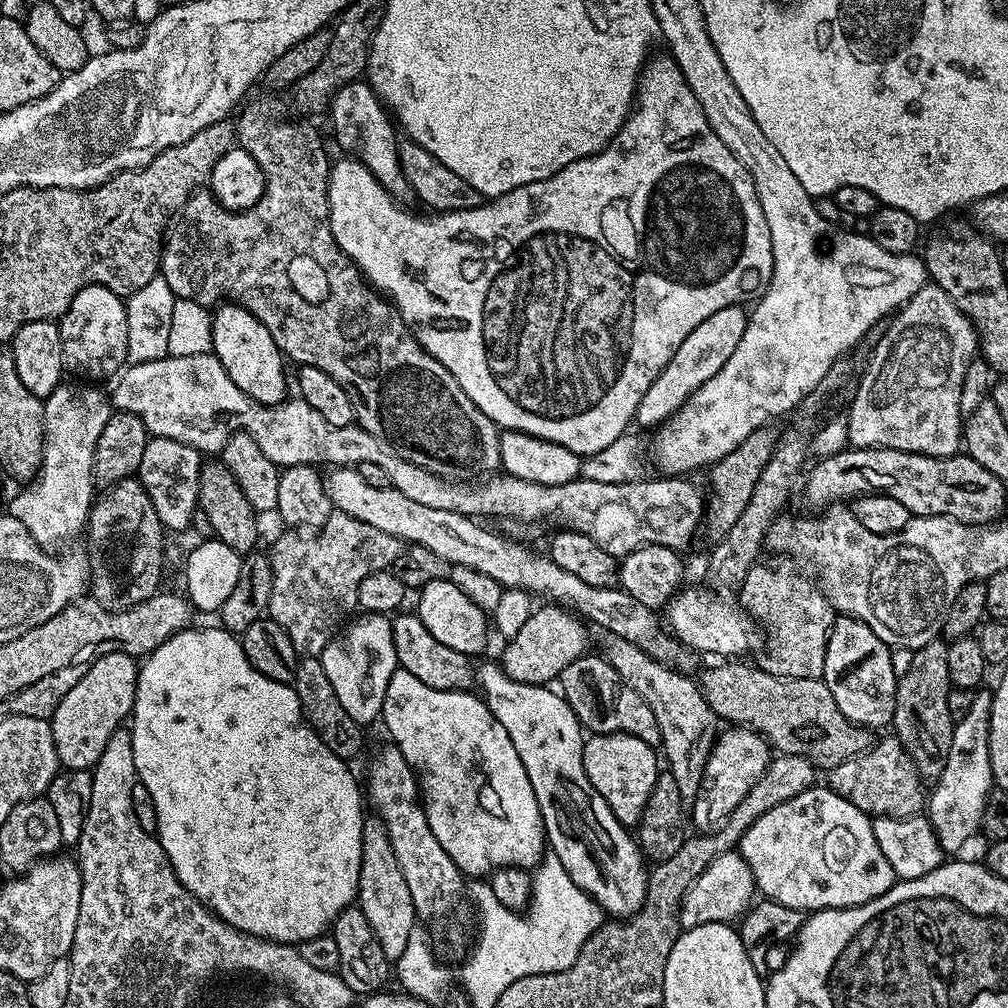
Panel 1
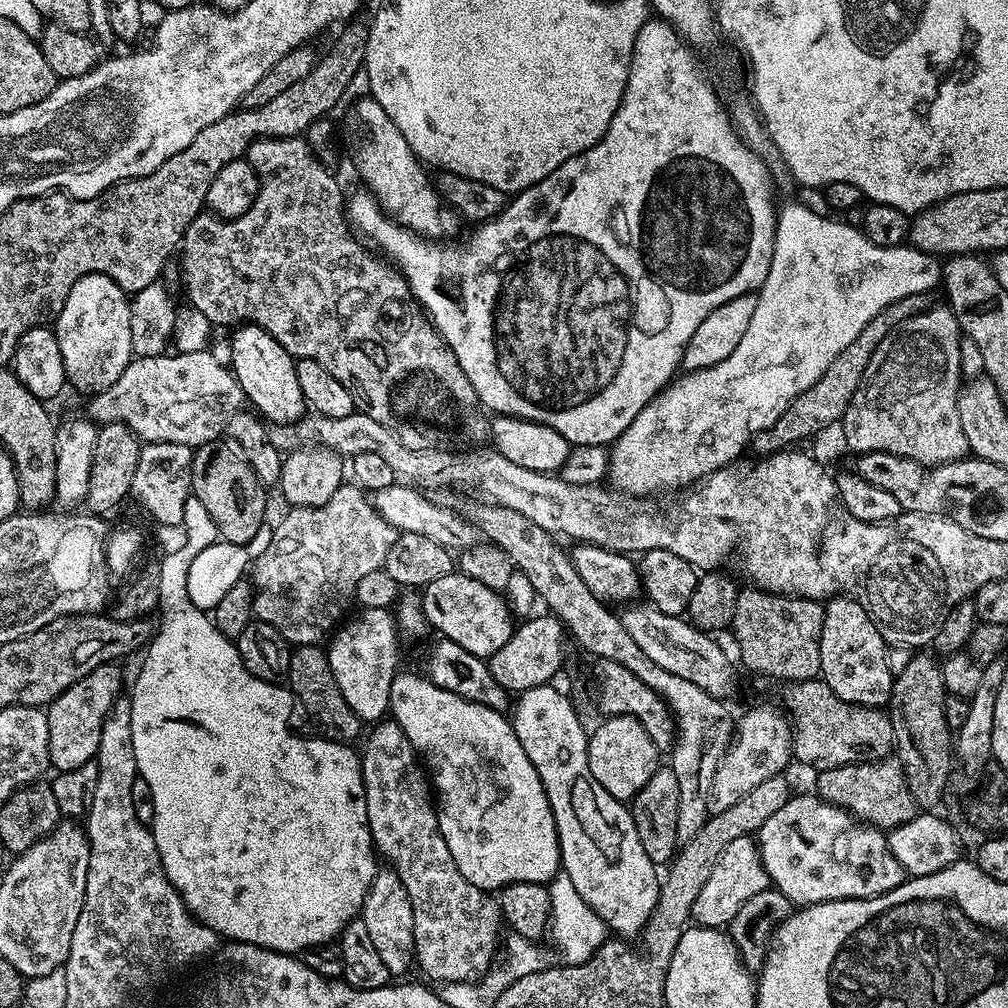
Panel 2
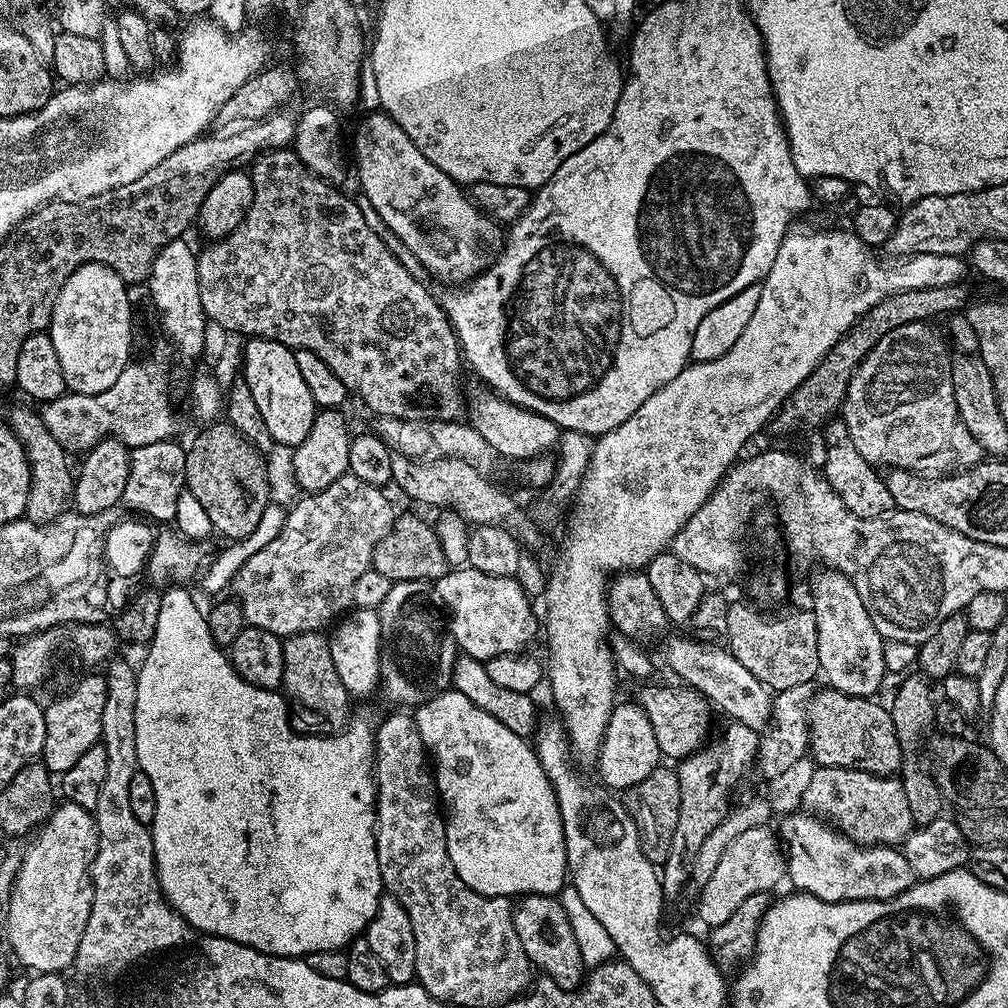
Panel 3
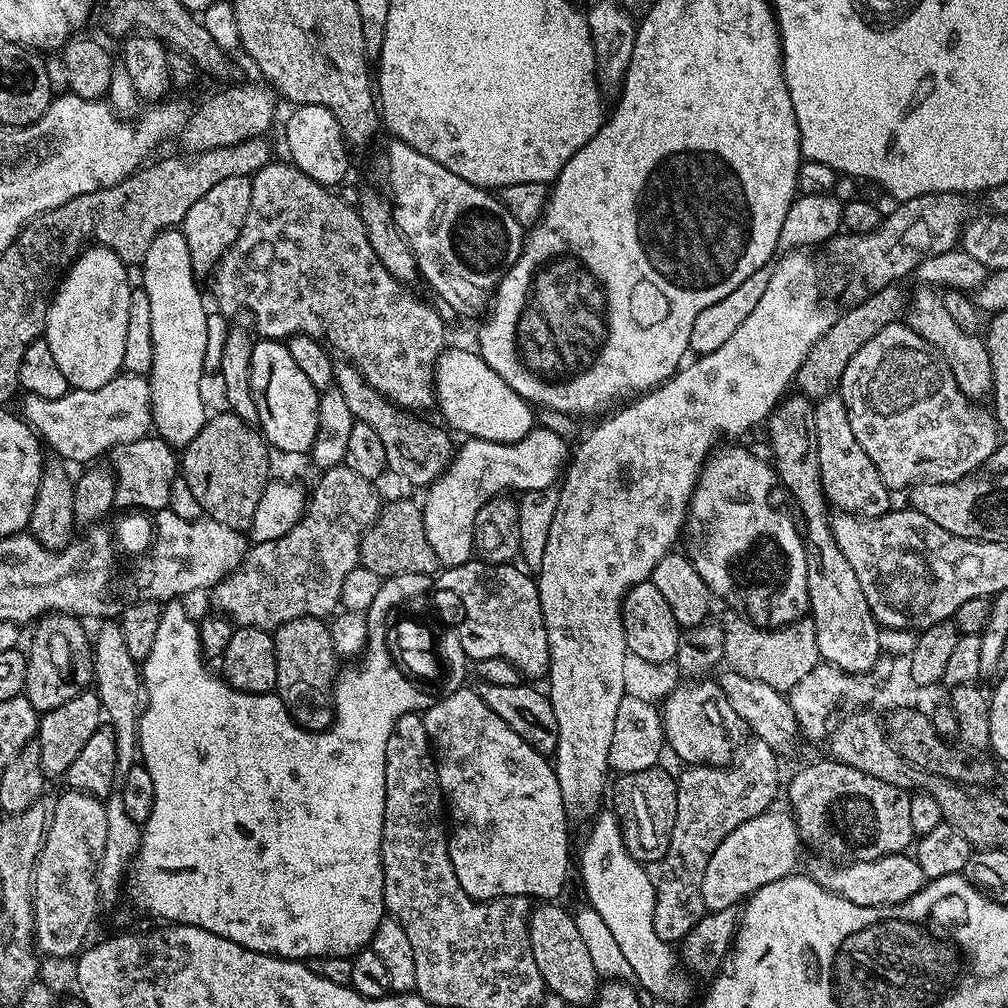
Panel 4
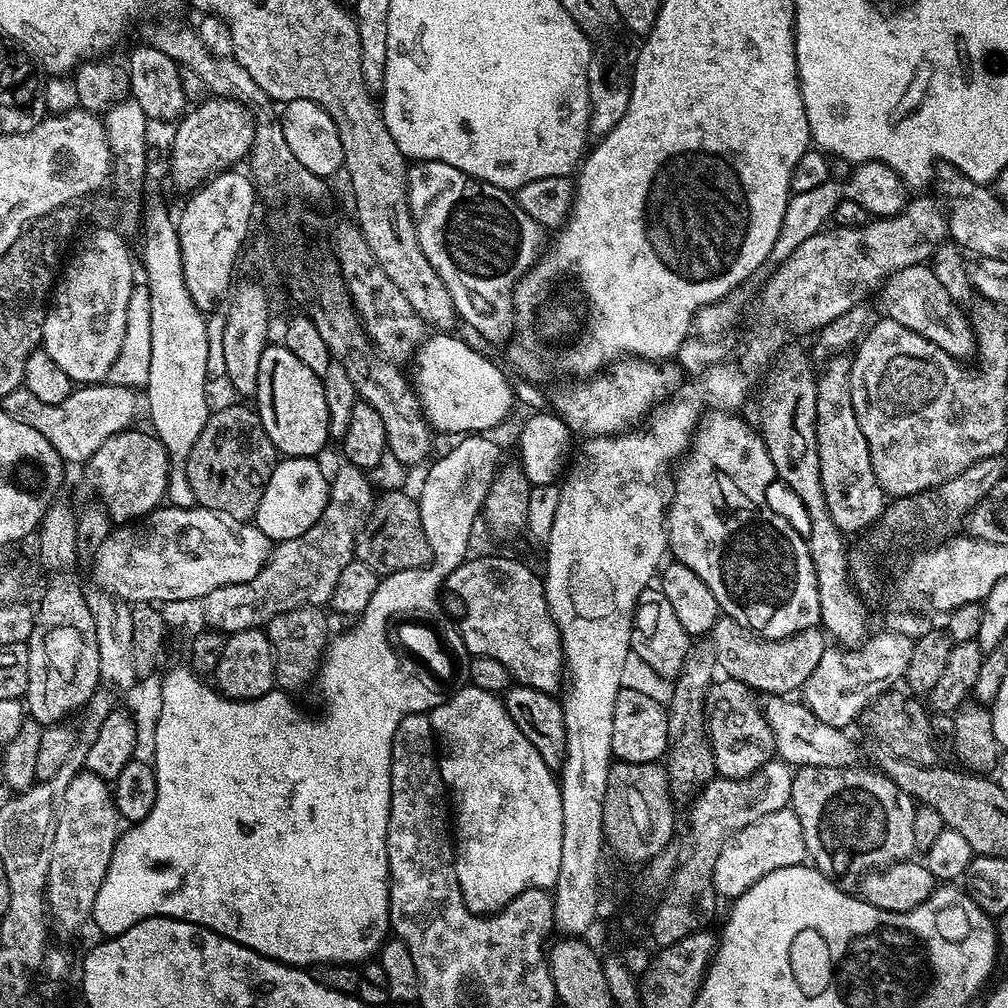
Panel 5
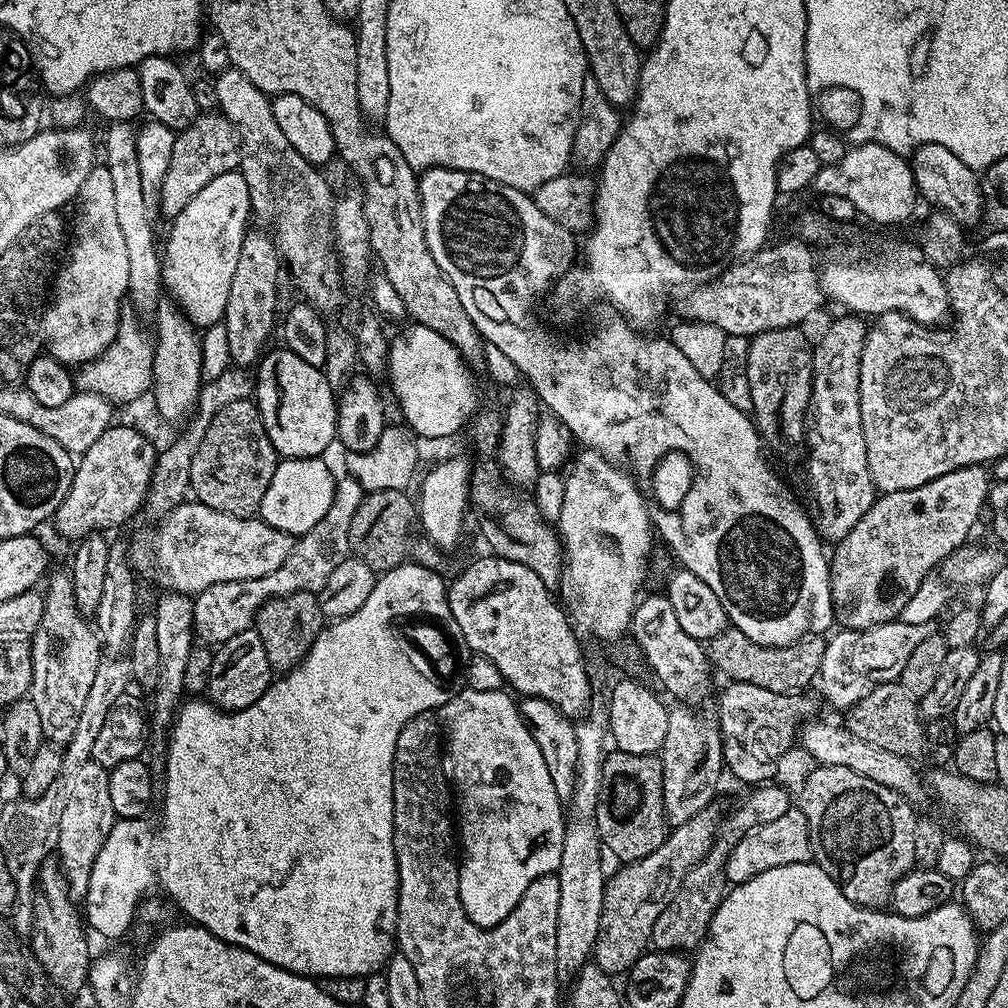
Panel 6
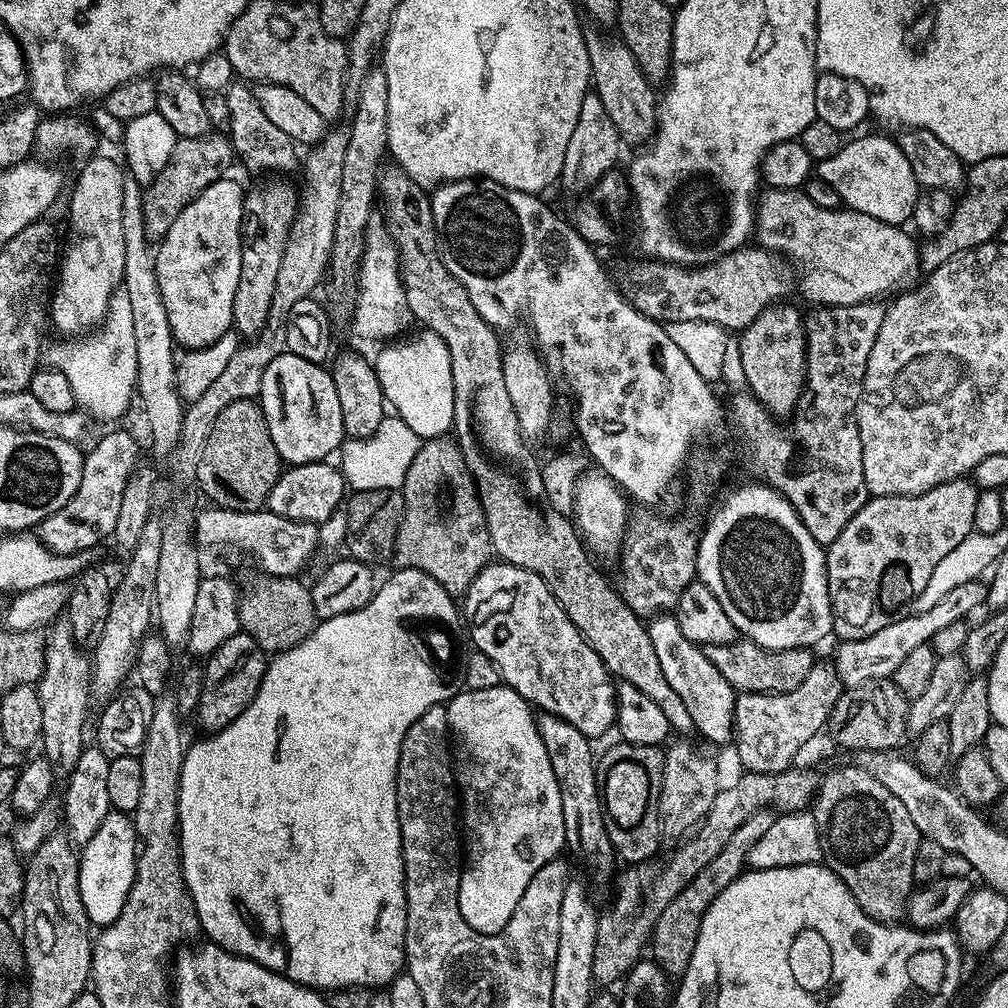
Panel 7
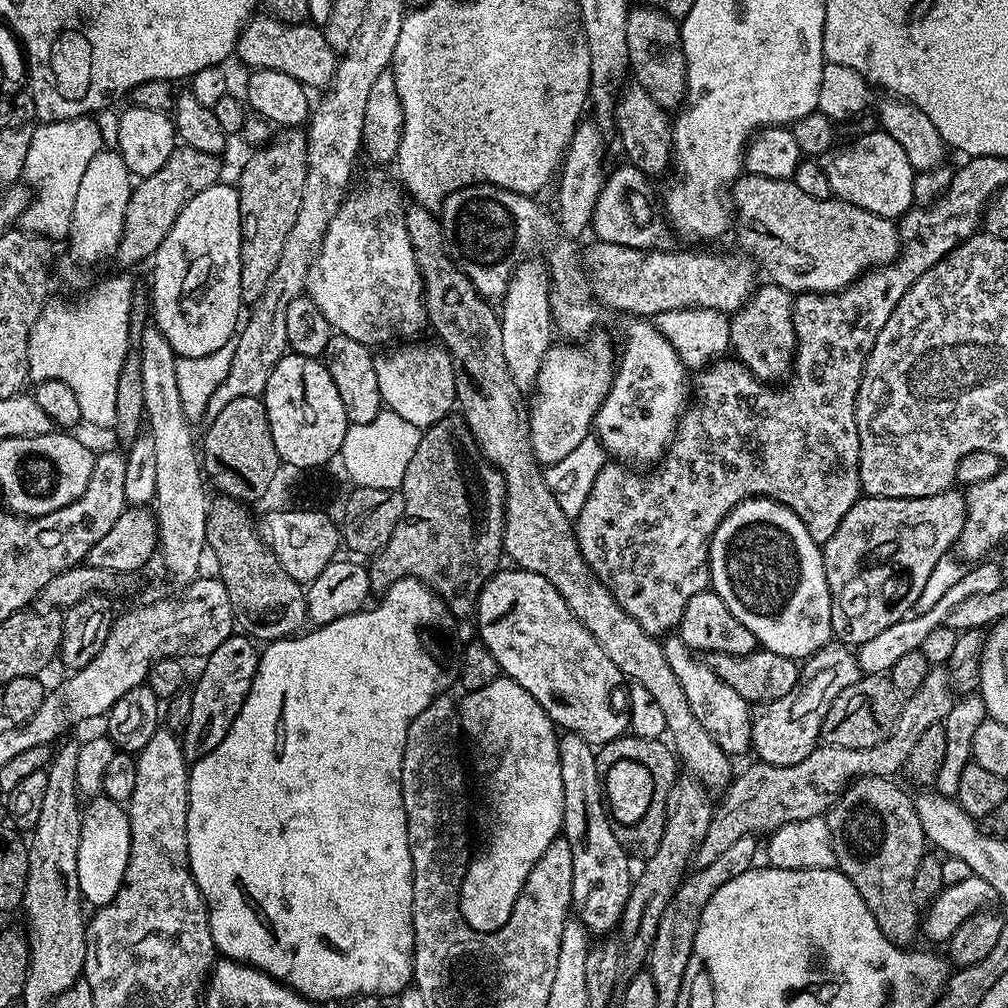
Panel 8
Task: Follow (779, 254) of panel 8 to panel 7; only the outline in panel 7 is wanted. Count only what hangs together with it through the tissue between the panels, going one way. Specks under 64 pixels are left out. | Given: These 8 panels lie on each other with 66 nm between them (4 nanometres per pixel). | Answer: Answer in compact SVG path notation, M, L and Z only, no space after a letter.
M768 188L765 193L765 196L763 193L759 197L756 205L755 243L770 252L790 258L795 271L799 273L798 292L806 299L813 300L816 306L837 308L879 301L884 298L880 296L886 295L891 288L906 283L911 278L912 271L921 267L917 241L912 241L913 233L903 232L906 230L901 225L887 224L870 214L853 212L845 206L822 210L822 206L814 206L814 202L810 202L802 190Z

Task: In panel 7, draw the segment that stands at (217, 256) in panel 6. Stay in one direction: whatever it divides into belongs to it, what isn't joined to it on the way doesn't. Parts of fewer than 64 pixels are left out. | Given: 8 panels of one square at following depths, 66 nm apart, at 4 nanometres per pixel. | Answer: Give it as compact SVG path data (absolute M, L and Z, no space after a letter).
M228 179L206 186L178 214L154 252L158 290L166 306L166 318L170 318L172 339L184 350L211 349L211 344L218 343L232 328L234 290L238 290L242 270L240 245L246 192L238 181Z

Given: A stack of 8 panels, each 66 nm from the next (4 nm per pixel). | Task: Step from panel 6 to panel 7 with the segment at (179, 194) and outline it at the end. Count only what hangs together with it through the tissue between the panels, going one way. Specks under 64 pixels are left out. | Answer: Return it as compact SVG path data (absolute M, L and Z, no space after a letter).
M209 134L198 138L177 139L173 154L166 162L160 173L151 184L143 189L144 197L144 232L149 241L159 242L174 226L178 214L206 190L214 182L218 182L225 175L224 172L234 163L232 143L228 138L220 134Z

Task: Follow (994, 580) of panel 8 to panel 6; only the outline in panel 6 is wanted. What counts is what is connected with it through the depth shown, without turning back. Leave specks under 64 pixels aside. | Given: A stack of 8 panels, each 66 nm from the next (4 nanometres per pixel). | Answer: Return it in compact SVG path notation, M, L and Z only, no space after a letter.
M901 619L862 631L839 629L825 641L818 685L823 696L836 708L847 710L867 692L867 685L897 681L910 653L923 639L928 638L933 627L929 623L908 624Z

